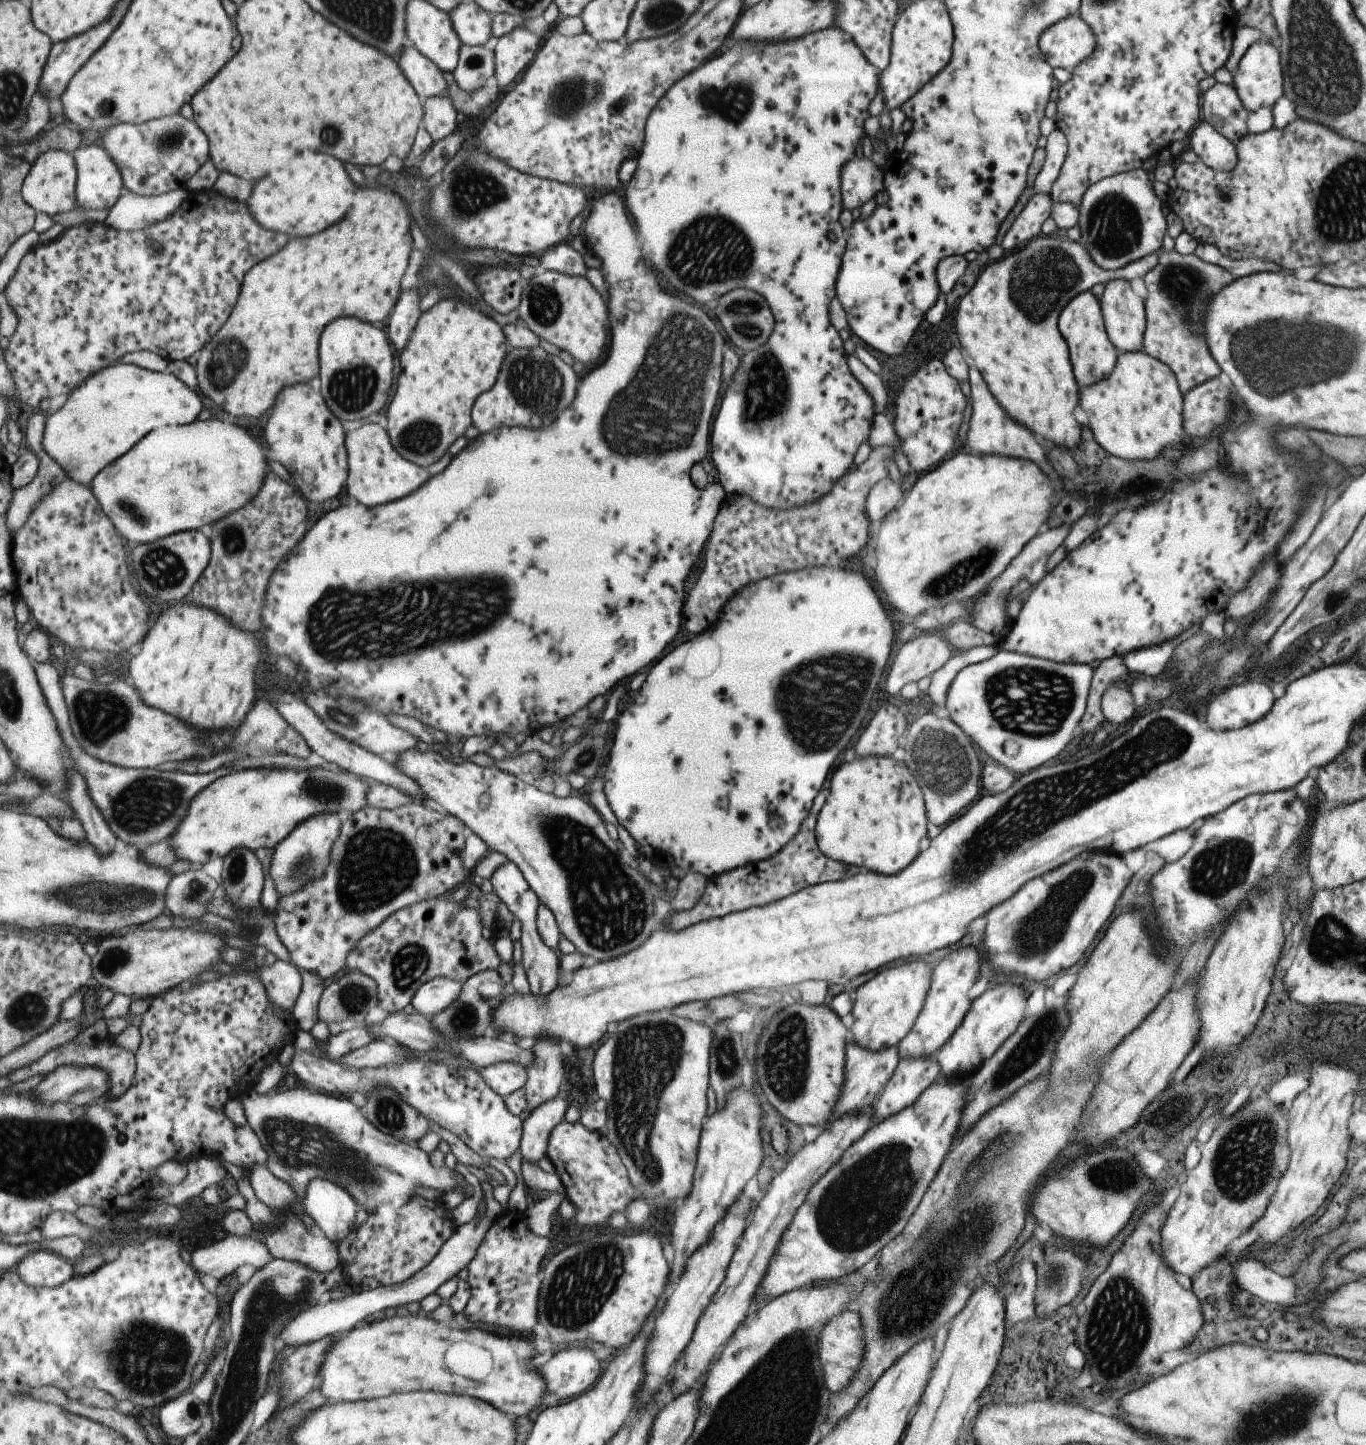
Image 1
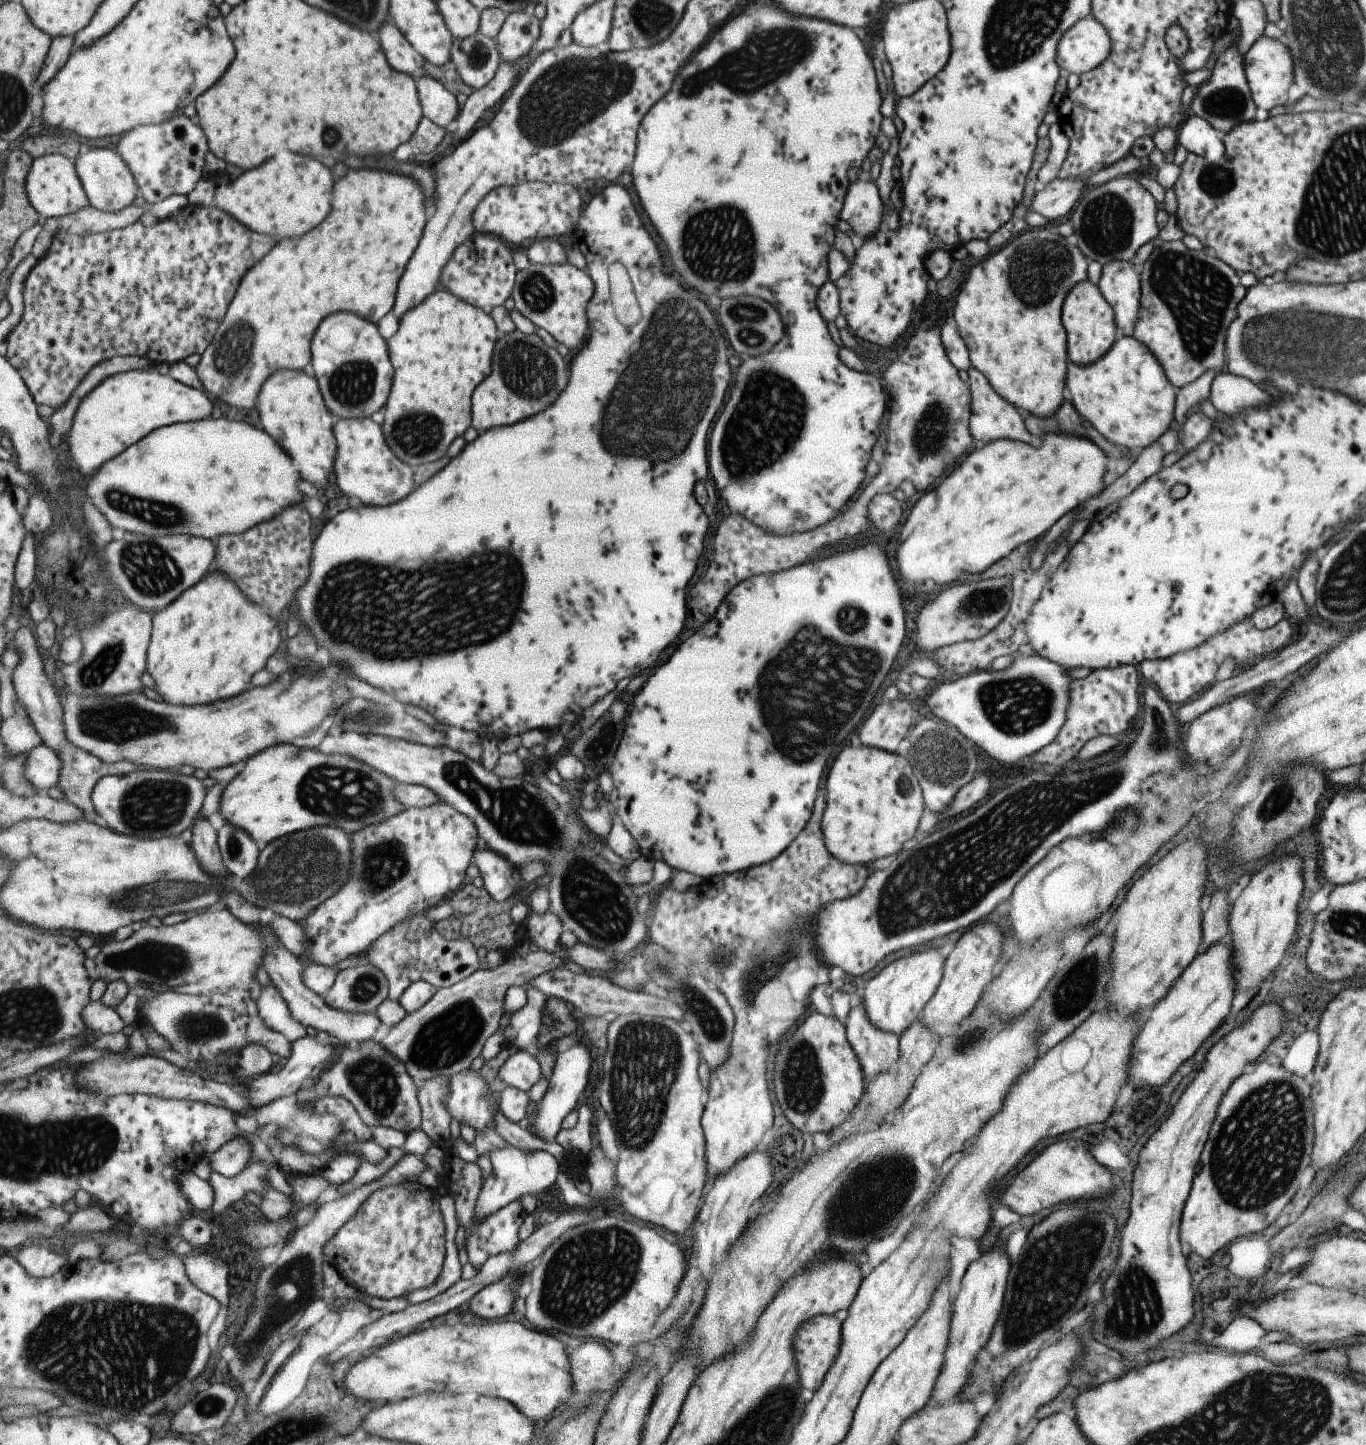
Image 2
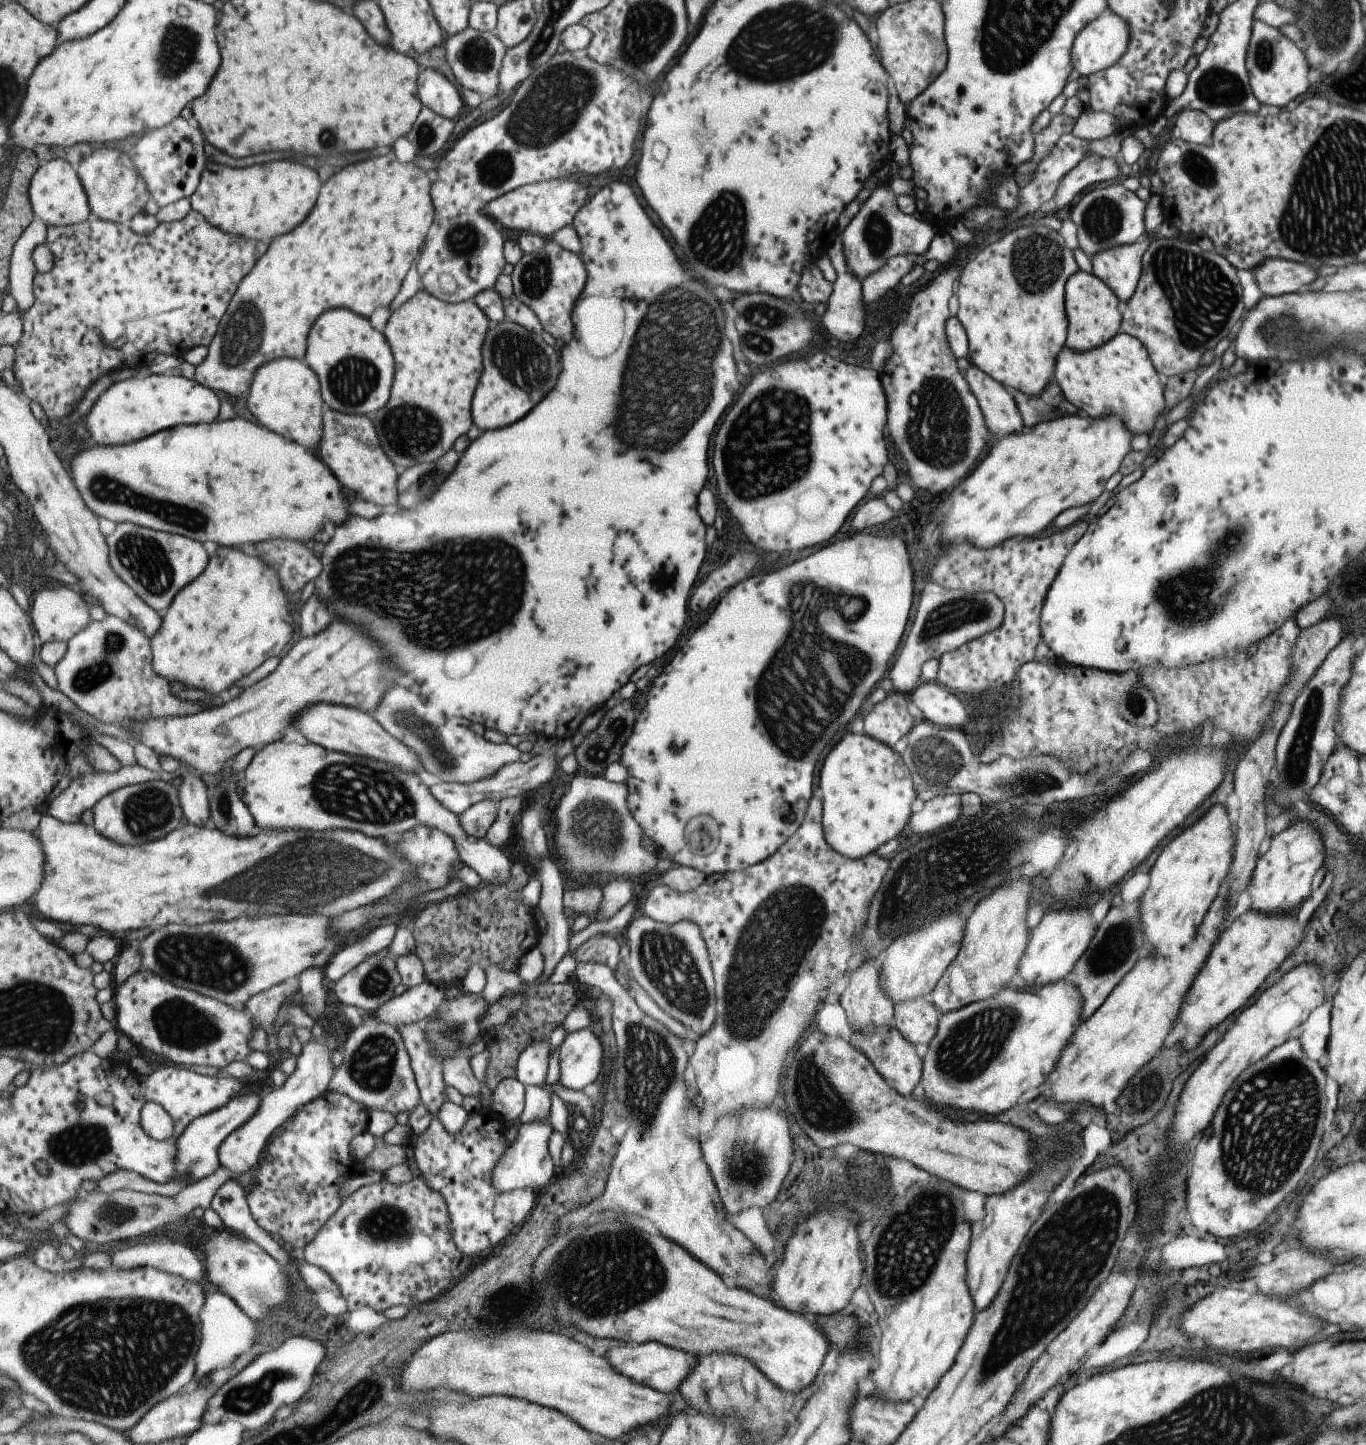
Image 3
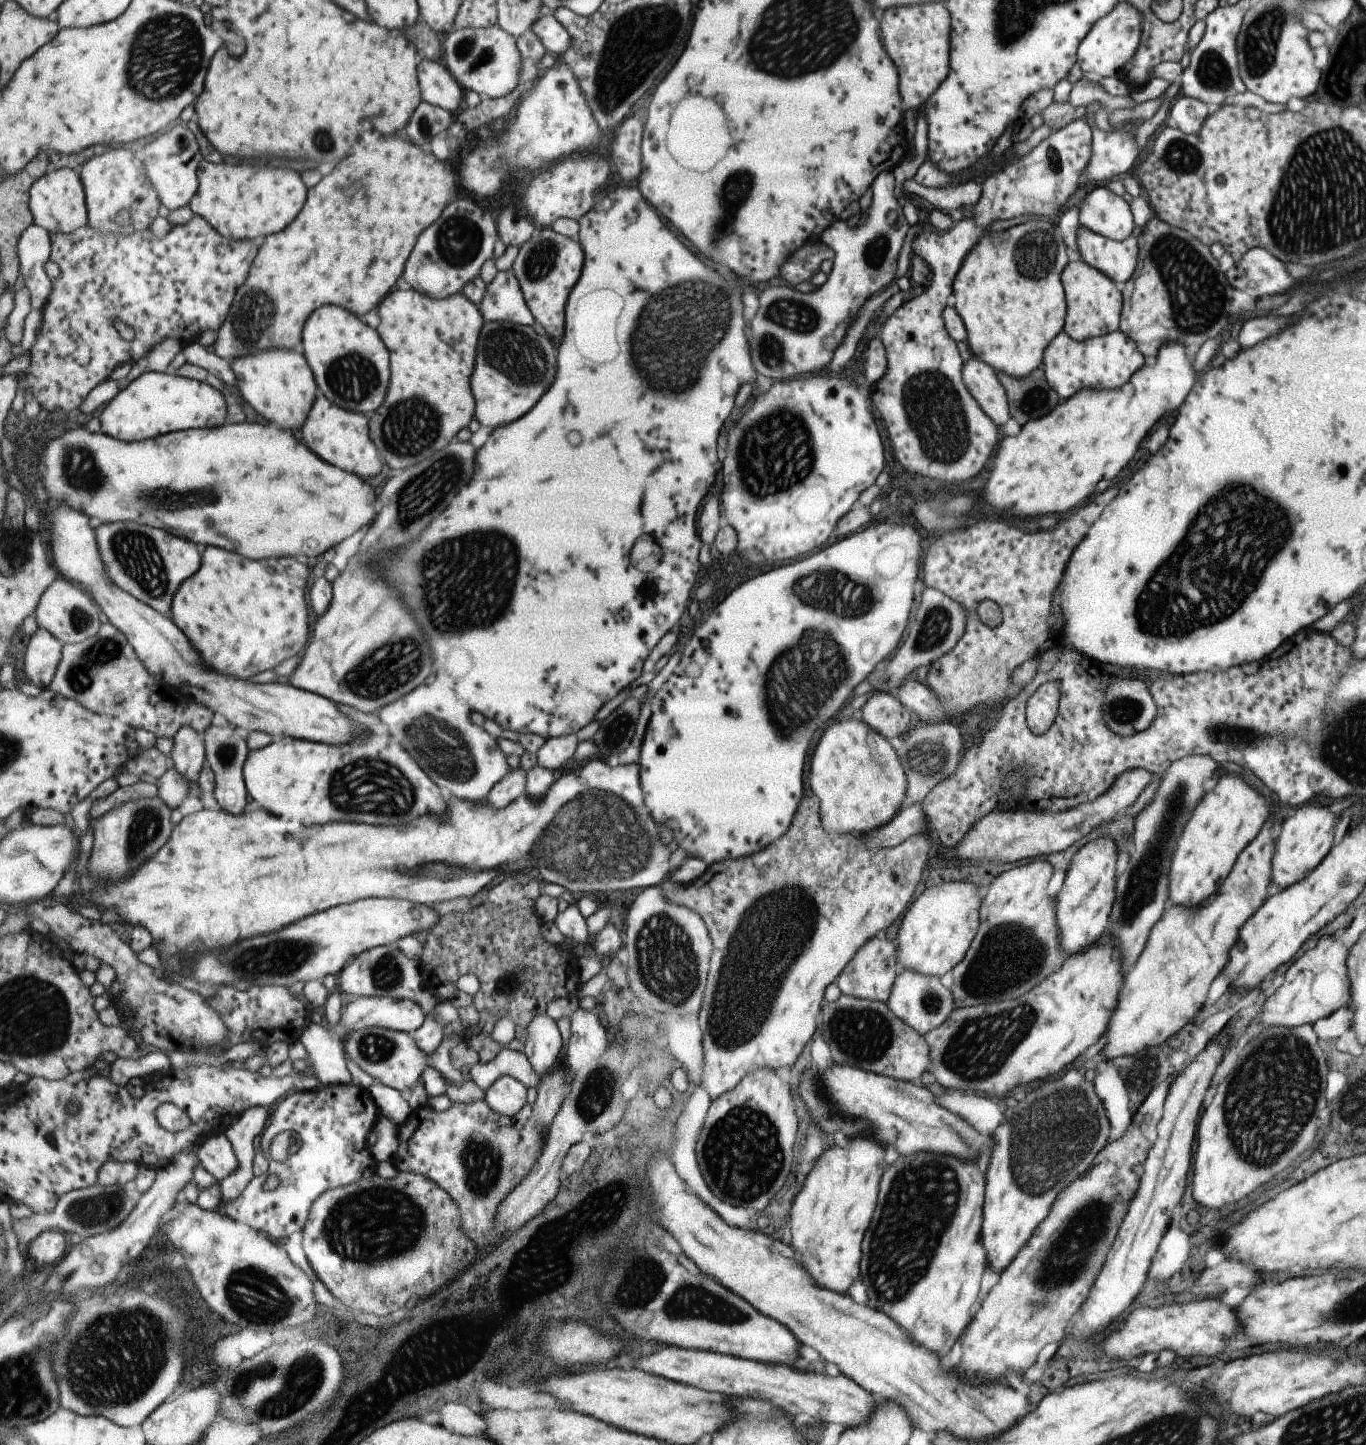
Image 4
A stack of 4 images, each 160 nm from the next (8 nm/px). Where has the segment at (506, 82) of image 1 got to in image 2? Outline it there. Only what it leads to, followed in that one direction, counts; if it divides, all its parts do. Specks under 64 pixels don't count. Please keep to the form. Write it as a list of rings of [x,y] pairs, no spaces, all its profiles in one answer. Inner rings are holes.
[[[529,12],[508,13],[508,19],[497,36],[503,61],[518,63],[533,53],[534,42],[542,33],[542,20]]]

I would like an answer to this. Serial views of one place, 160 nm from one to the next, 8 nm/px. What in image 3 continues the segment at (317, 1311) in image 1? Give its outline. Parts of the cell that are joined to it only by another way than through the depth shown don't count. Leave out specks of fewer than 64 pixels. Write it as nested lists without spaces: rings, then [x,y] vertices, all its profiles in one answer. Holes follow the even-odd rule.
[[[551,1116],[549,1119],[521,1124],[511,1147],[507,1149],[495,1167],[493,1184],[496,1189],[507,1192],[527,1187],[536,1190],[547,1187],[556,1166],[550,1151],[550,1140],[556,1136],[556,1130],[550,1118]]]

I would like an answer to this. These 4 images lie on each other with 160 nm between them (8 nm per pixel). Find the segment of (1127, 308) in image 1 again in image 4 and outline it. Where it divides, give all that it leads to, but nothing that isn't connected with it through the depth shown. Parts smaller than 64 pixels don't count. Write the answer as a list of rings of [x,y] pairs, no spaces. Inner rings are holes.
[[[1078,224],[1075,244],[1080,259],[1121,286],[1134,271],[1138,246],[1136,235],[1112,241]]]

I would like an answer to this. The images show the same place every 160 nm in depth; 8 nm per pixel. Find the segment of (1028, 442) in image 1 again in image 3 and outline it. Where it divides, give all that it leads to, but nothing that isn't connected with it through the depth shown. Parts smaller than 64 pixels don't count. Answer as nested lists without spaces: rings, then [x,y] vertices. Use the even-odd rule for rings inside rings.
[[[973,364],[964,371],[964,379],[991,434],[1003,438],[1023,426],[1013,397],[1000,382],[994,381]]]

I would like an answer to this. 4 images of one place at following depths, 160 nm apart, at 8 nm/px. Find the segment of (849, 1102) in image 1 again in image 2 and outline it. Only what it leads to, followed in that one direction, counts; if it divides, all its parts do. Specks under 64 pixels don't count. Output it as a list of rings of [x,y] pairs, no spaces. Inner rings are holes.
[[[855,993],[854,1003],[849,1009],[843,1026],[845,1029],[847,1042],[851,1045],[852,1051],[855,1053],[856,1059],[860,1064],[863,1080],[868,1082],[877,1075],[881,1069],[887,1068],[891,1062],[895,1061],[898,1054],[898,1036],[893,1033],[883,1032],[881,1029],[874,1027],[869,1021],[861,1000],[861,994]]]

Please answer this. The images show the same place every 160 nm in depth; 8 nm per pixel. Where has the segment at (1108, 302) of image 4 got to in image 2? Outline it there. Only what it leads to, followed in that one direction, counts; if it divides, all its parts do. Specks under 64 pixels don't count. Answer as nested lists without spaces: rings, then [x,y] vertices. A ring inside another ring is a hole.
[[[1088,279],[1079,281],[1065,295],[1061,307],[1061,324],[1066,336],[1066,358],[1074,365],[1086,365],[1101,358],[1115,340],[1114,314],[1101,296],[1097,285]]]

